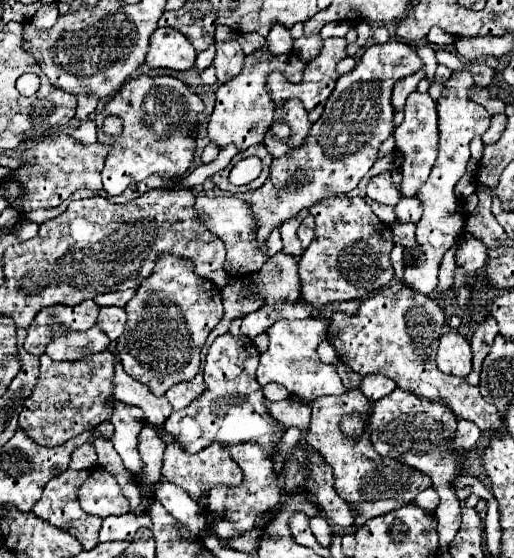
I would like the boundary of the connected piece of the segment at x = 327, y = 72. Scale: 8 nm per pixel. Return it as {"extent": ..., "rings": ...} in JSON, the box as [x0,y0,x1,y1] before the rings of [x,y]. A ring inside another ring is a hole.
{"extent":[267,38,347,122],"rings":[[[327,38],[325,44],[323,44],[321,54],[319,54],[315,60],[311,60],[311,62],[307,64],[307,70],[305,70],[305,74],[303,74],[303,82],[301,82],[301,84],[289,82],[281,72],[269,74],[269,78],[267,78],[267,92],[269,92],[269,96],[273,96],[273,102],[275,102],[277,106],[281,106],[281,104],[287,100],[299,98],[299,100],[303,100],[303,104],[305,104],[305,108],[307,108],[309,120],[311,120],[311,122],[317,122],[319,116],[323,114],[325,102],[327,102],[329,94],[333,92],[333,86],[335,86],[335,82],[337,82],[337,78],[339,78],[337,72],[335,72],[335,66],[337,66],[337,62],[339,62],[341,58],[347,56],[347,54],[345,54],[345,48],[347,48],[347,40],[345,40],[345,38]]]}

